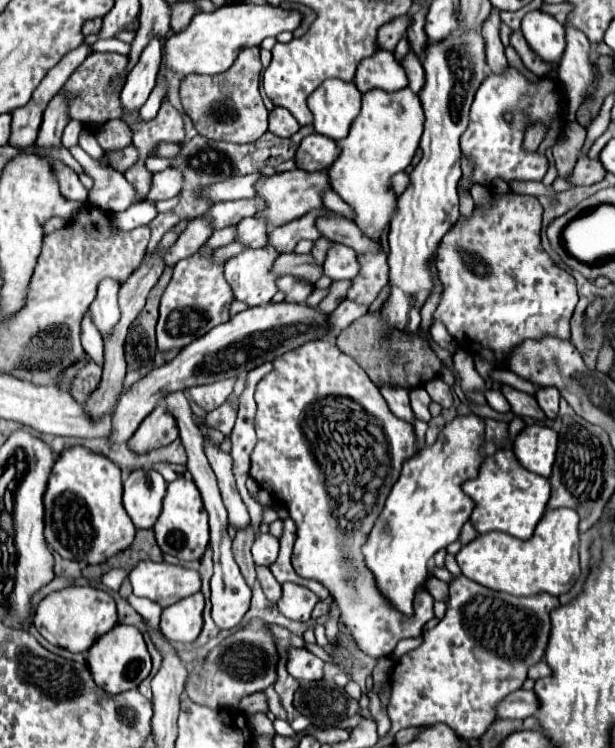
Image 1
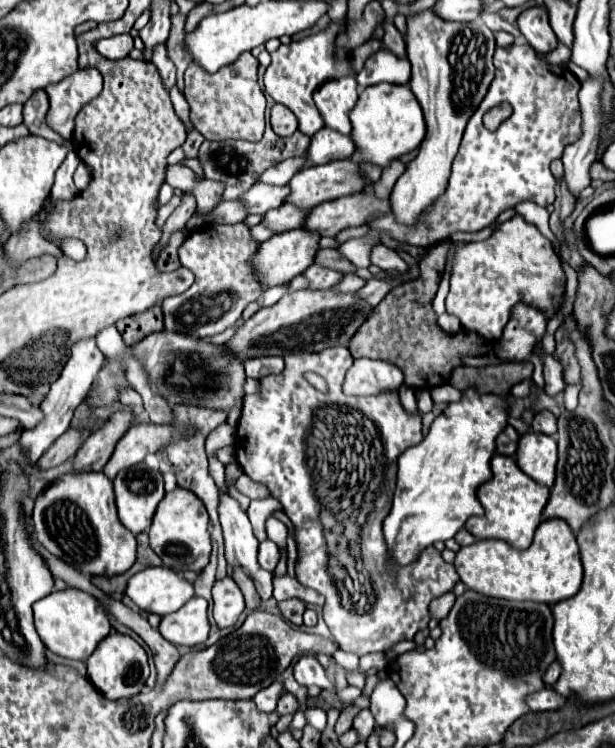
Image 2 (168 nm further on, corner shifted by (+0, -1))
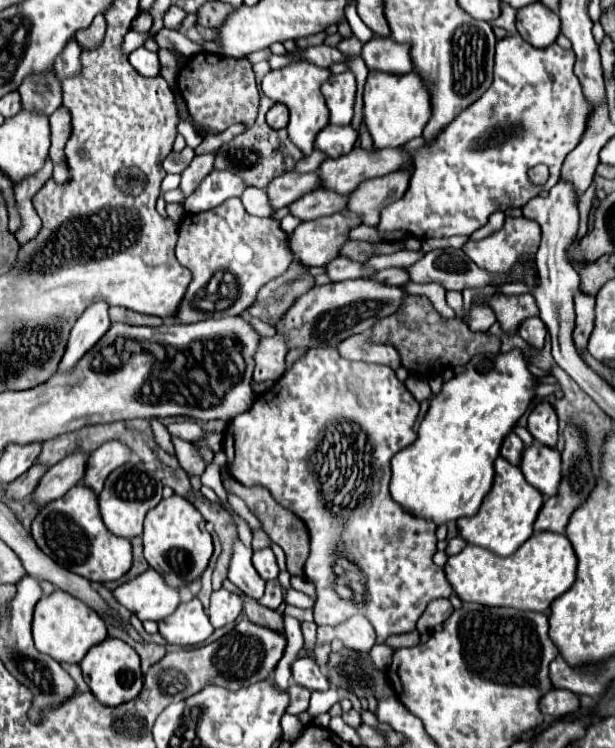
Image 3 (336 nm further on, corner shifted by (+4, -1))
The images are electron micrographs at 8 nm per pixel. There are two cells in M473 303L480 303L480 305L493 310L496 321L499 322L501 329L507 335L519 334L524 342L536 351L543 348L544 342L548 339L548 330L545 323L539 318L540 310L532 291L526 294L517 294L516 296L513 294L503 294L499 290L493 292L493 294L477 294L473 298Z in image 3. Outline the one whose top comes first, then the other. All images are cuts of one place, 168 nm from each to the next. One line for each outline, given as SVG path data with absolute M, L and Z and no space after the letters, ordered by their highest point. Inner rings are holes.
M497 290L493 294L477 294L473 303L480 303L493 310L496 321L501 329L511 336L525 319L537 316L540 313L537 301L532 291L526 294L503 294Z
M539 315L525 319L517 328L516 334L527 343L530 348L539 351L548 339L548 330Z

